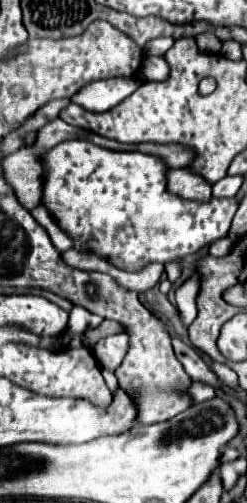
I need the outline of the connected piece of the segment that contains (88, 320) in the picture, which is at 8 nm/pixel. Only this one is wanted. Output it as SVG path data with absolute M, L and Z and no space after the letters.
M73 306L73 310L69 312L69 326L67 326L67 332L73 332L73 334L83 334L91 328L97 328L103 320L91 312L87 312L85 308L79 308L79 306Z

